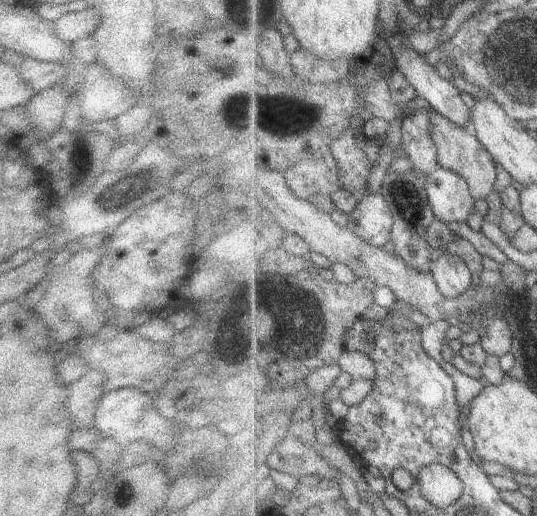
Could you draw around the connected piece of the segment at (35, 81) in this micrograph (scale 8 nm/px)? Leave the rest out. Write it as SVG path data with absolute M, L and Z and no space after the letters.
M24 59L20 65L20 77L30 85L30 91L38 93L48 89L54 83L64 81L64 67L56 63L40 63L32 59Z

